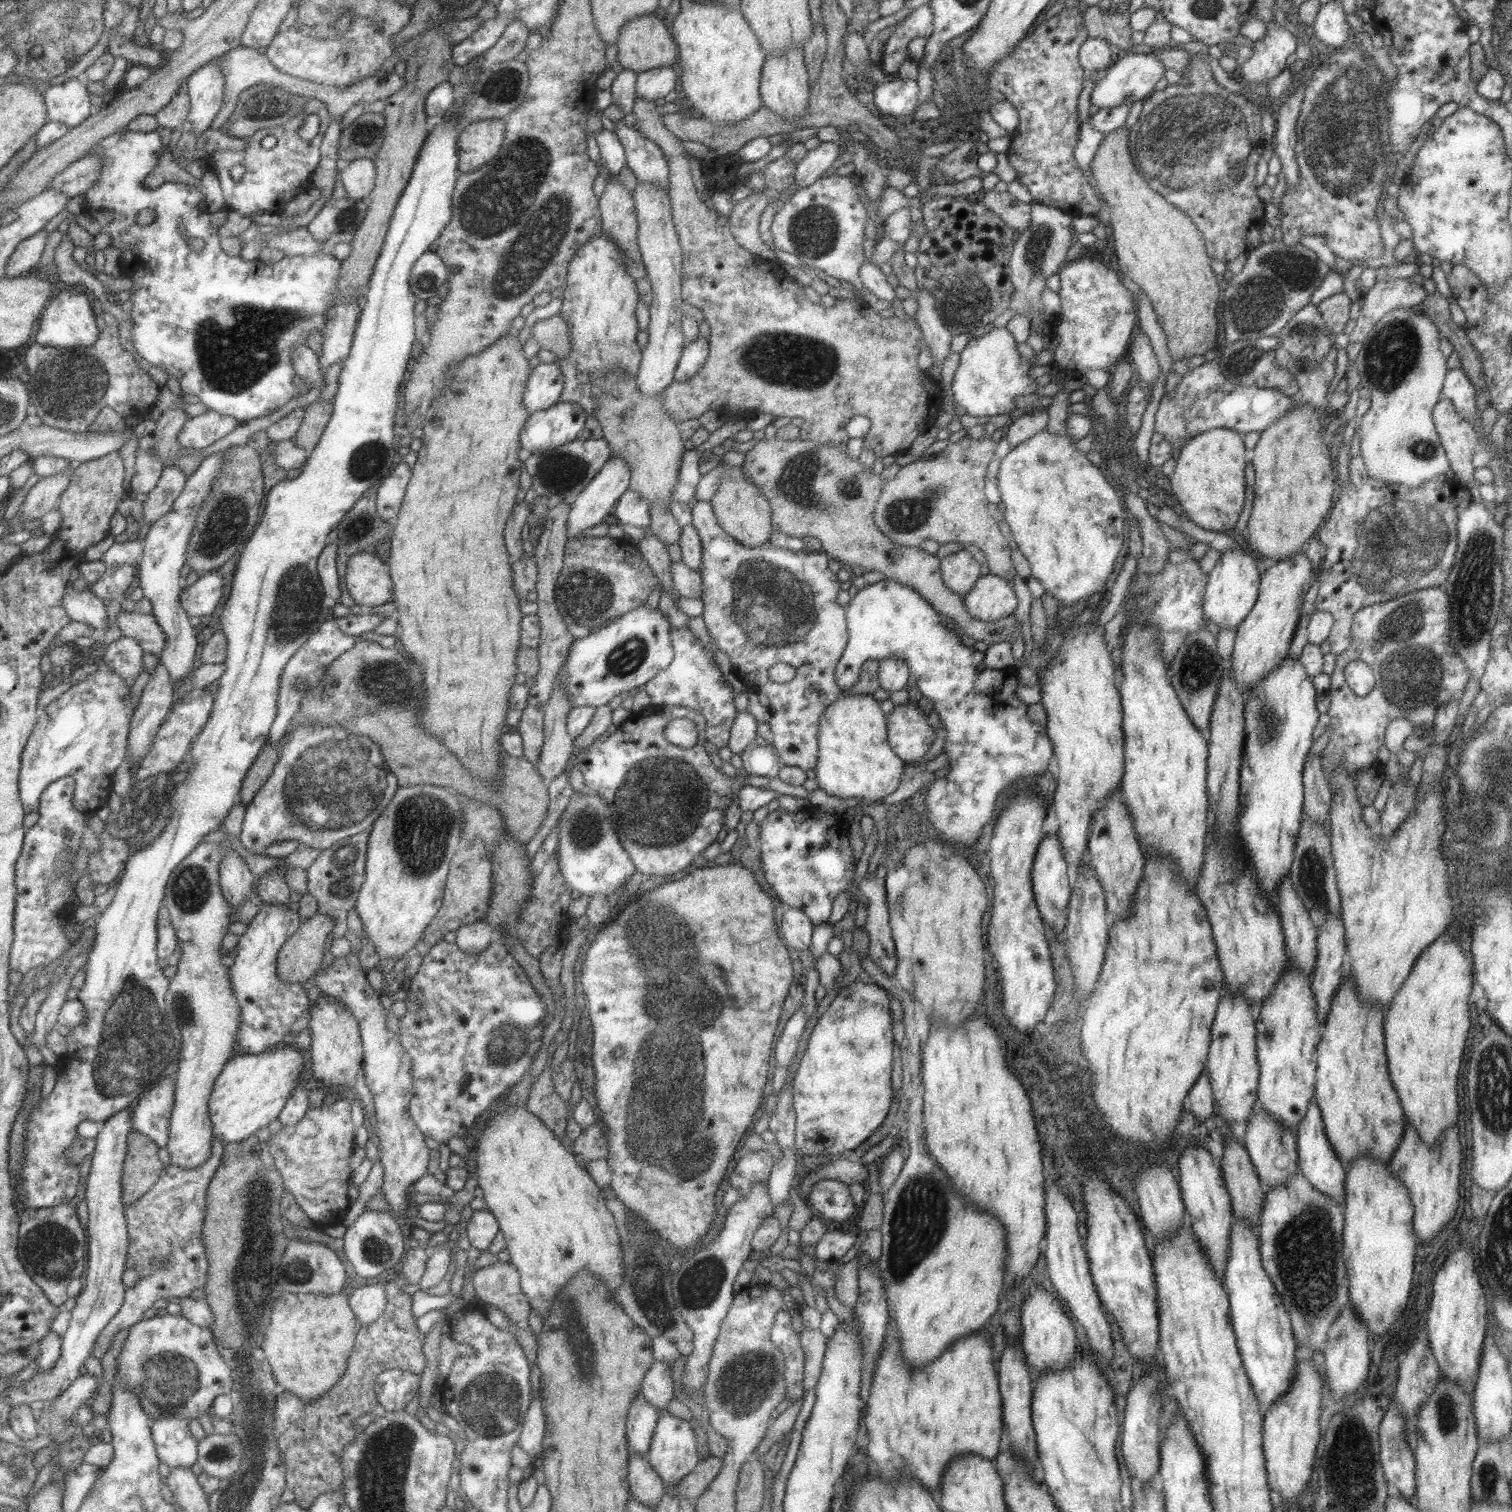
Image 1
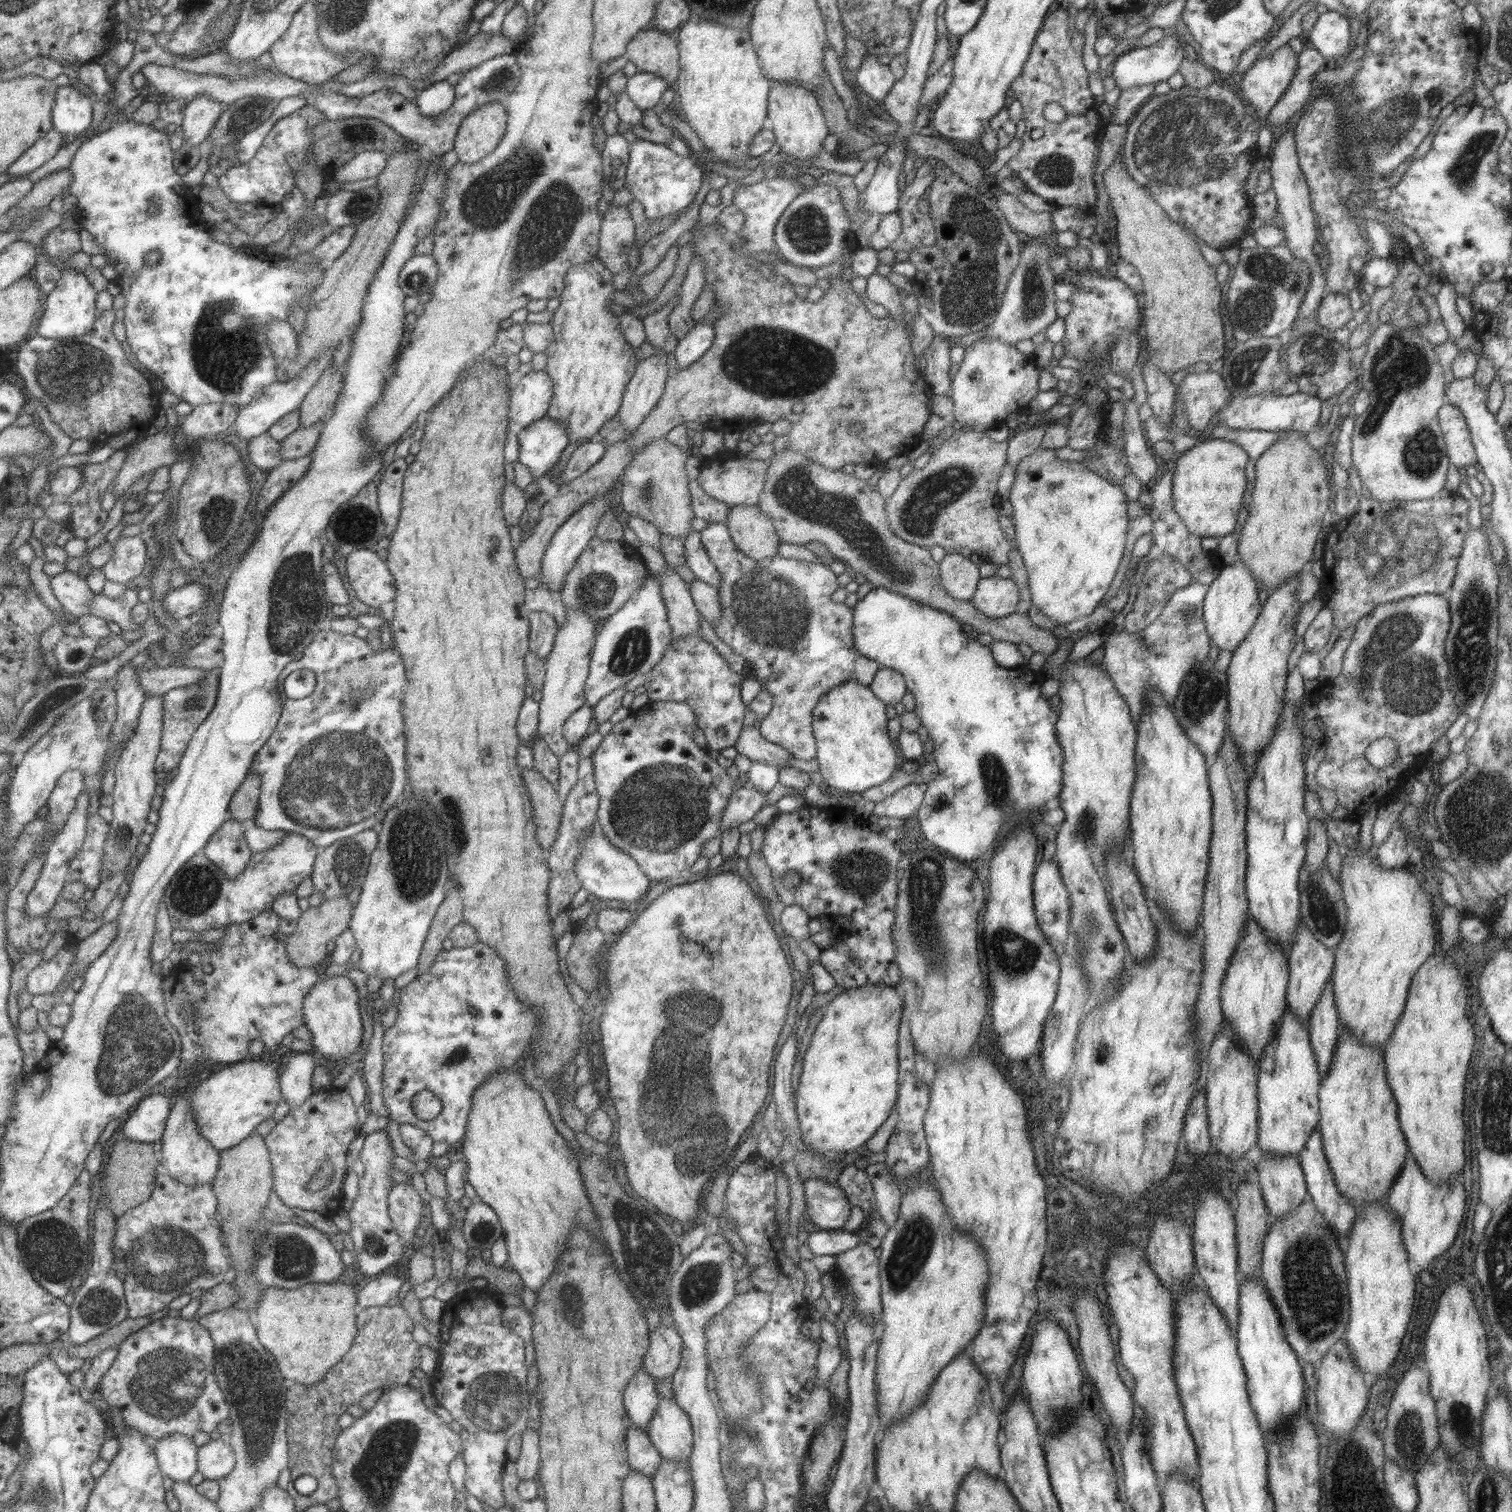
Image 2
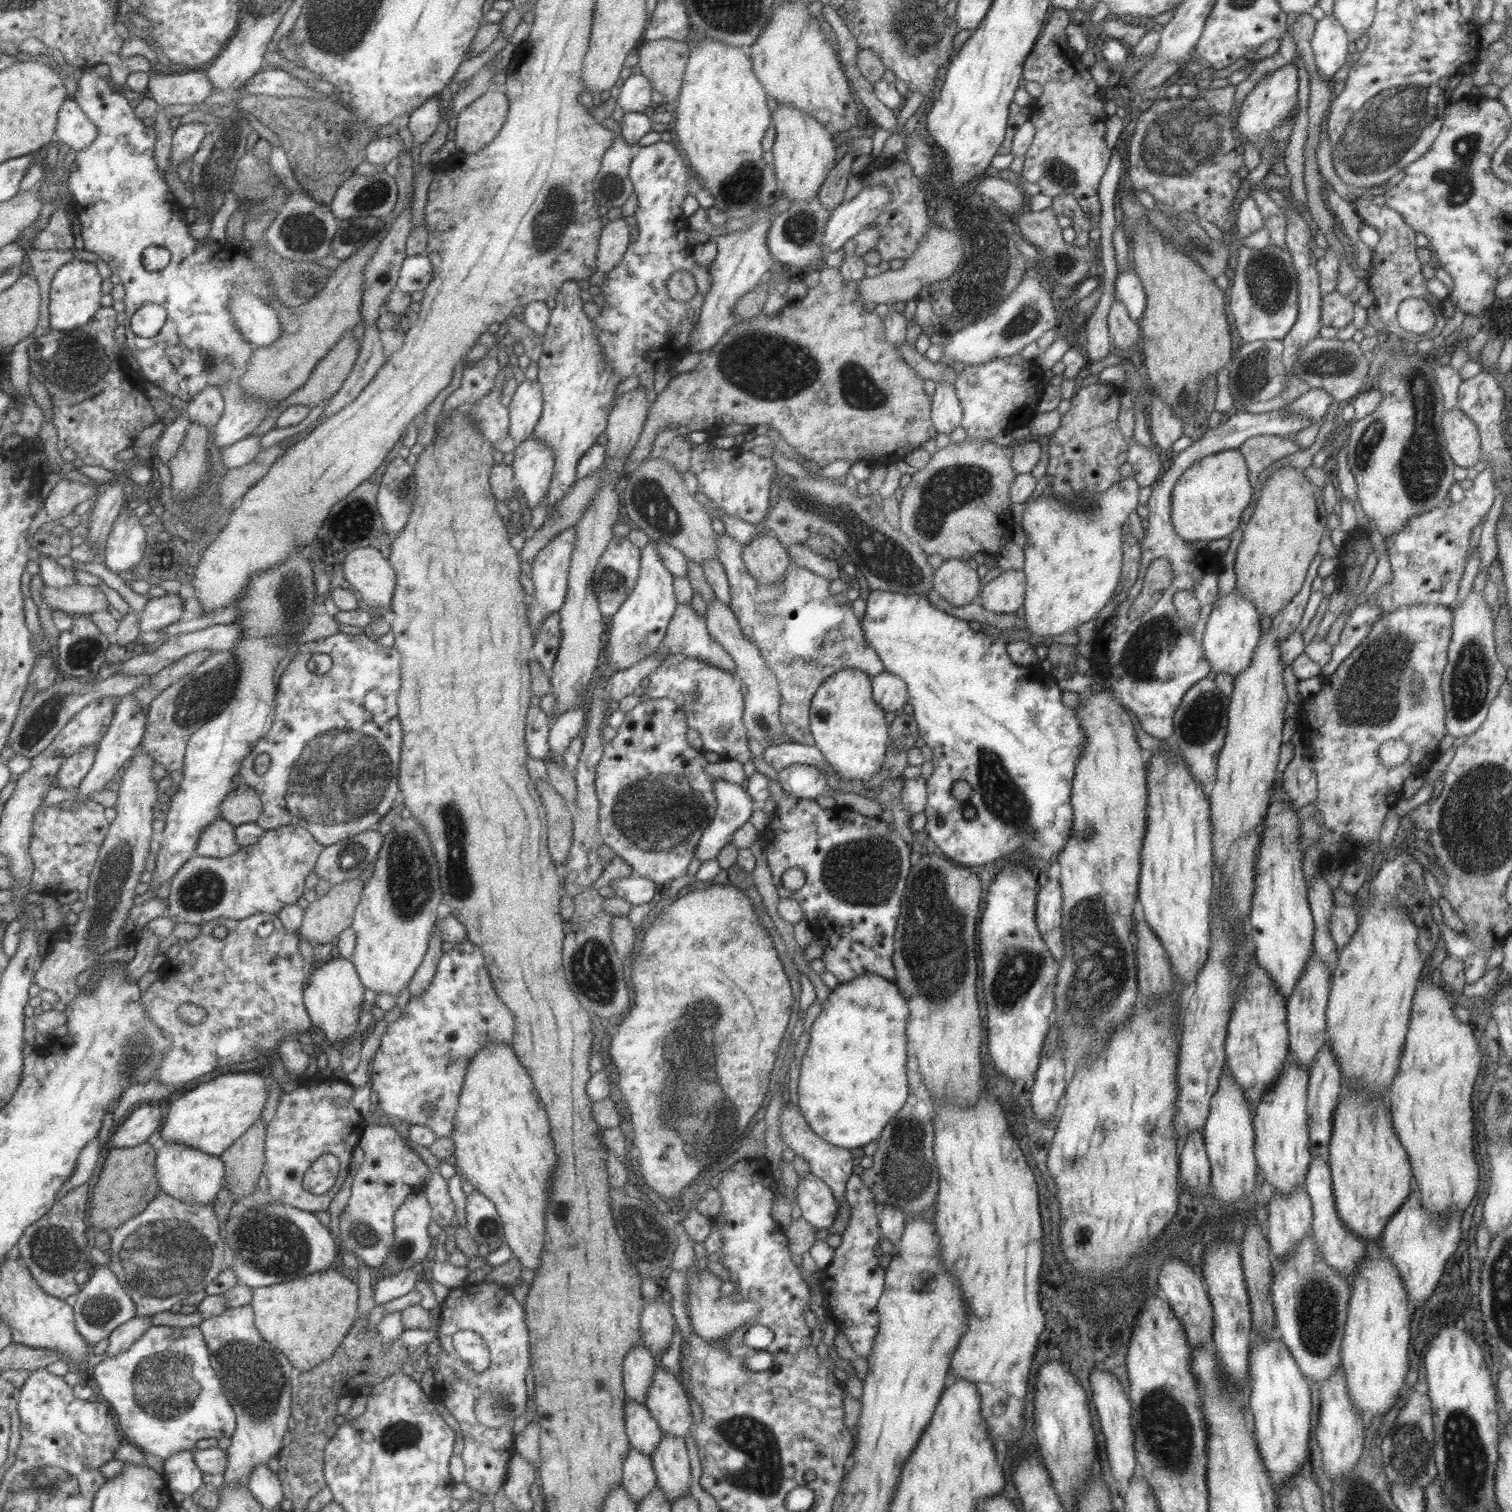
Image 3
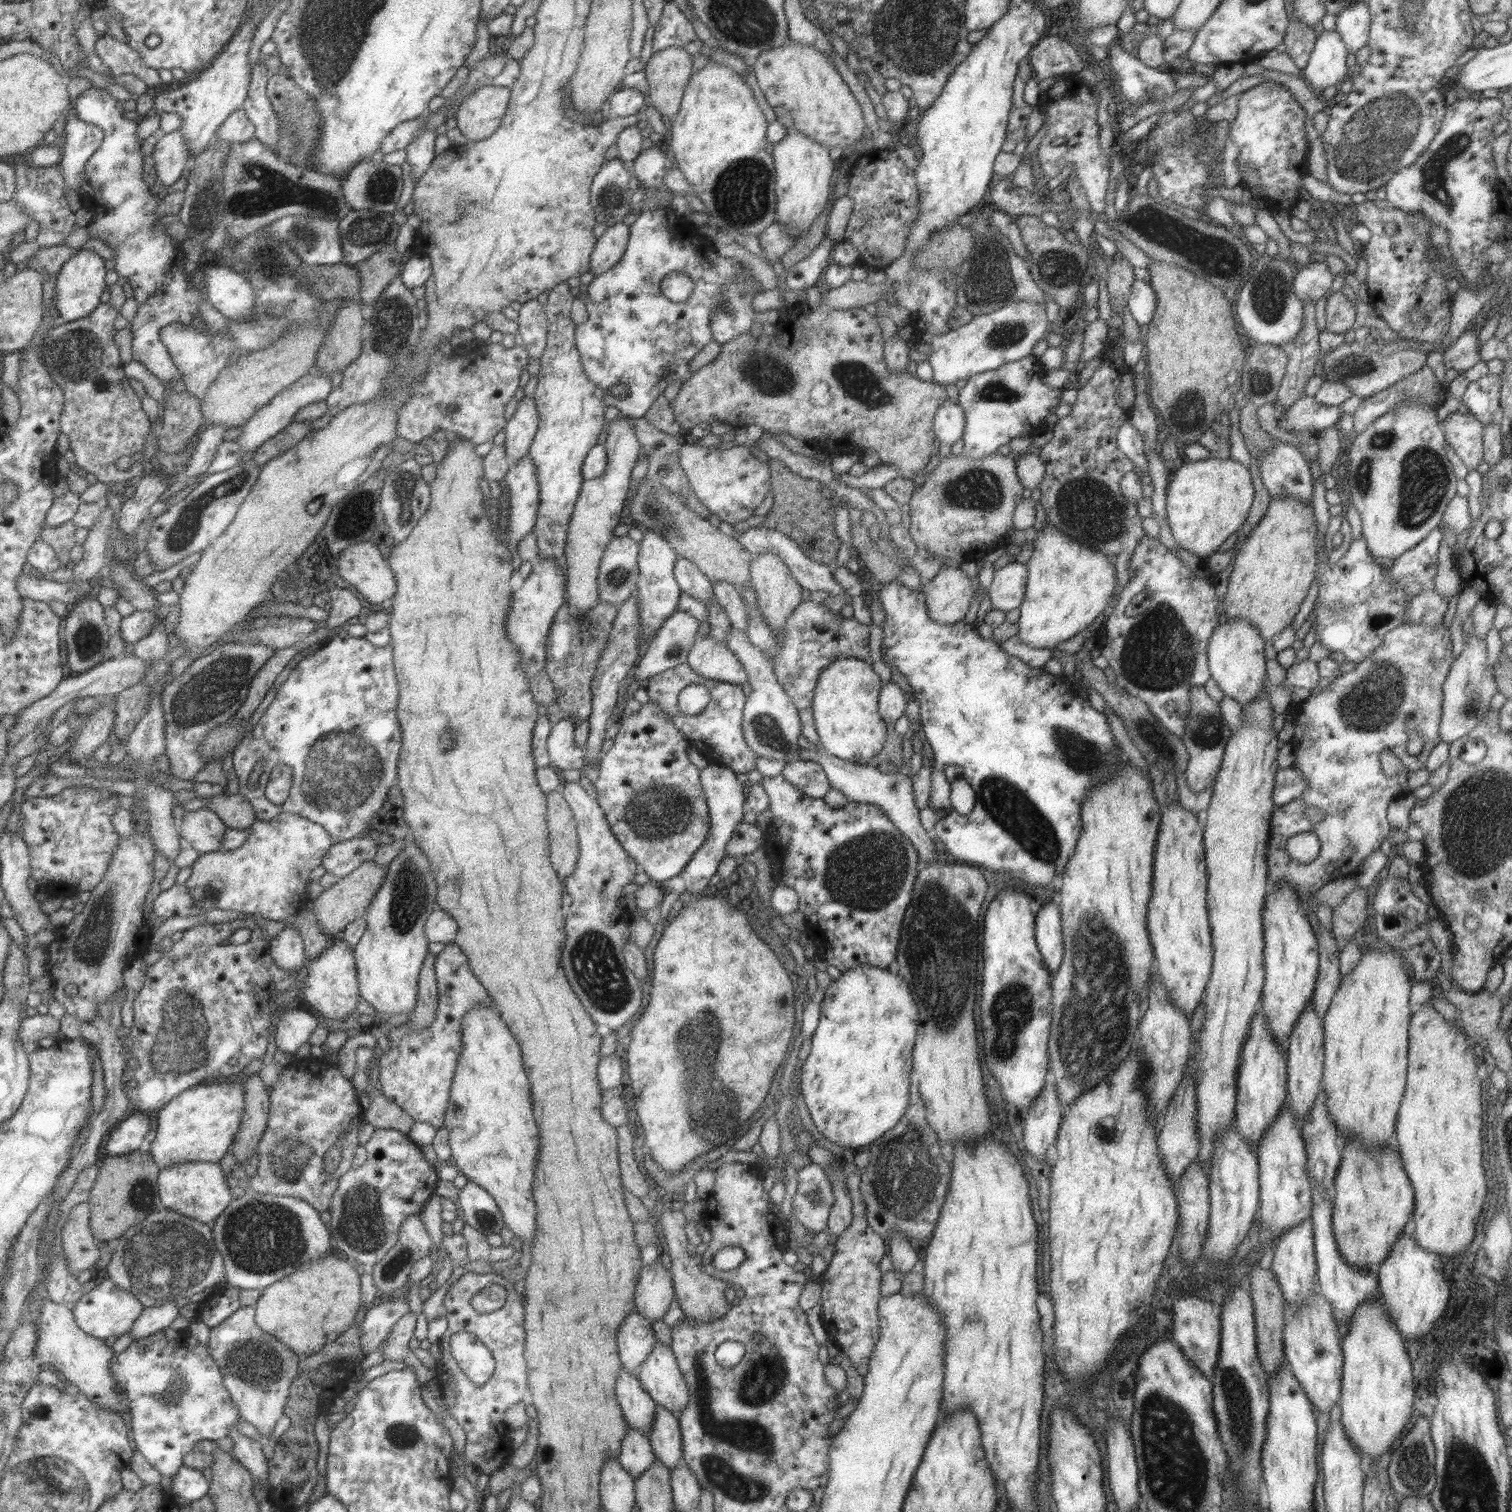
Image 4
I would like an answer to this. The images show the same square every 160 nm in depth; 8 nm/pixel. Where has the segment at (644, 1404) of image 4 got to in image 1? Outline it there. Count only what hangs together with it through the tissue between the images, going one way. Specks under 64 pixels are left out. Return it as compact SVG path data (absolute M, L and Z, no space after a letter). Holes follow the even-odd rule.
M628 1455L628 1494L643 1506L654 1507L659 1502L665 1487L644 1456Z

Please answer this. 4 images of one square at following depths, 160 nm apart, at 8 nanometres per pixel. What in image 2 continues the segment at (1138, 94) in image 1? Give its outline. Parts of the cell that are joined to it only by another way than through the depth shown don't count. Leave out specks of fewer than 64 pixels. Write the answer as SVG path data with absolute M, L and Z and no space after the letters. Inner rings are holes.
M1164 36L1148 47L1129 48L1112 63L1111 77L1119 90L1149 85L1167 80L1176 72L1183 58L1181 42L1173 36Z

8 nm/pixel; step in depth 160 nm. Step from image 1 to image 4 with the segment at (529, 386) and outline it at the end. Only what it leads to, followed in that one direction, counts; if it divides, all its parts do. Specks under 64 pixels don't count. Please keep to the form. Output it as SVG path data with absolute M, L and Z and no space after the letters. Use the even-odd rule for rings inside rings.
M523 395L511 418L505 423L504 448L511 465L528 454L538 427L538 412L534 398Z

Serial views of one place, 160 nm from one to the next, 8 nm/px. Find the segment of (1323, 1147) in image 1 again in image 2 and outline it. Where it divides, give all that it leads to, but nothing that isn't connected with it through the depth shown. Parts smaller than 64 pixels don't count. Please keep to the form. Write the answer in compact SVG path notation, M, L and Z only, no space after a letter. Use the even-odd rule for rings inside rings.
M1317 1128L1311 1132L1305 1146L1301 1152L1299 1152L1298 1162L1304 1174L1305 1185L1307 1186L1307 1193L1309 1198L1315 1205L1315 1208L1324 1216L1326 1223L1330 1226L1330 1229L1334 1232L1337 1242L1341 1242L1343 1245L1350 1233L1353 1219L1355 1218L1354 1205L1345 1200L1345 1196L1341 1196L1337 1192L1337 1186L1333 1182L1333 1173L1327 1165L1327 1160L1323 1154L1321 1136L1318 1134Z

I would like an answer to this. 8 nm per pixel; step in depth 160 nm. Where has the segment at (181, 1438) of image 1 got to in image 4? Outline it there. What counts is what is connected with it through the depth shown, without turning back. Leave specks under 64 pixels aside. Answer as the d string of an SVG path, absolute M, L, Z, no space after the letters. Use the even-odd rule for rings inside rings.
M184 1464L172 1479L171 1493L183 1498L184 1506L191 1507L196 1500L209 1495L211 1487L212 1481L207 1480L201 1470Z

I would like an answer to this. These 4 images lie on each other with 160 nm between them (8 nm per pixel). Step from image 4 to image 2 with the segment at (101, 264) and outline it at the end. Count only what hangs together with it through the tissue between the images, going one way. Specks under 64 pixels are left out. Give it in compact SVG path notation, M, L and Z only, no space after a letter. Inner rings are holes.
M73 269L63 271L63 276L46 300L45 316L37 324L37 334L51 339L71 339L87 335L94 329L99 316L97 306L95 306L97 294L99 291L93 288L93 284L87 280L83 271L76 272Z

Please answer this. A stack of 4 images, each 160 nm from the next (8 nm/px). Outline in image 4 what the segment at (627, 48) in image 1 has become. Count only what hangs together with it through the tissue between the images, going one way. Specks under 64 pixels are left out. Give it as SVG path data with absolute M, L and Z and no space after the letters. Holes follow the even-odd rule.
M673 45L652 53L644 64L642 71L649 87L647 102L663 119L672 119L679 110L691 68L691 55Z

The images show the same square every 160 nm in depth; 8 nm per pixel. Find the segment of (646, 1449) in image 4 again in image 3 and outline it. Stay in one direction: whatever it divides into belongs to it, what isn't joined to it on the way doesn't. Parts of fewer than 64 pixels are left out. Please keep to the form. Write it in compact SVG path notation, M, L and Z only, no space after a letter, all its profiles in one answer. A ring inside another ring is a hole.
M634 1448L629 1449L622 1464L620 1484L635 1505L656 1487L656 1476L653 1469L650 1456L645 1456Z

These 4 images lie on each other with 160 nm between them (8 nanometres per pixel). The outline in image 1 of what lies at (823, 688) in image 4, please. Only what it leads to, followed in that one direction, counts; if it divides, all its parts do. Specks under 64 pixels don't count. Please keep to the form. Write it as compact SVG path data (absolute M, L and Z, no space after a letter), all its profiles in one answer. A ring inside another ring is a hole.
M850 692L839 695L839 698L829 704L829 707L825 708L825 711L821 713L818 727L818 753L816 765L814 766L815 777L817 779L817 789L821 789L825 792L825 794L829 794L829 796L834 796L835 798L862 798L863 803L875 801L879 802L879 798L889 796L889 794L893 793L893 791L897 789L900 782L900 776L903 773L903 766L905 766L905 764L903 764L903 761L891 750L891 747L888 745L886 739L885 716L883 716L883 712L880 710L880 703L876 702L871 694L852 694Z

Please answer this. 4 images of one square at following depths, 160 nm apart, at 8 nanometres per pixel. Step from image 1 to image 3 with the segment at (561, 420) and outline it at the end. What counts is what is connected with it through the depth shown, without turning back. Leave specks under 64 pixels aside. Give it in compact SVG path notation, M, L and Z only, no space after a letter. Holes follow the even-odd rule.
M530 437L516 444L513 450L514 459L511 463L515 486L520 488L527 500L527 508L531 510L536 507L538 500L548 492L551 475L553 474L554 458L551 448L539 440Z

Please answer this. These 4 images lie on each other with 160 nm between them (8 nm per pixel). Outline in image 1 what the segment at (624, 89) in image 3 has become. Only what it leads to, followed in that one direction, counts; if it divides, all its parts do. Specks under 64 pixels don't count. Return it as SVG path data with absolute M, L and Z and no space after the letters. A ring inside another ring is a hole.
M671 65L644 70L636 78L636 96L650 101L664 98L675 88L677 77Z

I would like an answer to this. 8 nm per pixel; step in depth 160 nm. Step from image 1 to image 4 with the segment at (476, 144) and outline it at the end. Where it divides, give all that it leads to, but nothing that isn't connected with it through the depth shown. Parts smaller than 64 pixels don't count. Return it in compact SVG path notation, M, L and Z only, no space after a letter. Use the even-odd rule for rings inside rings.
M483 85L473 91L455 111L456 127L469 141L485 140L501 124L510 90Z

